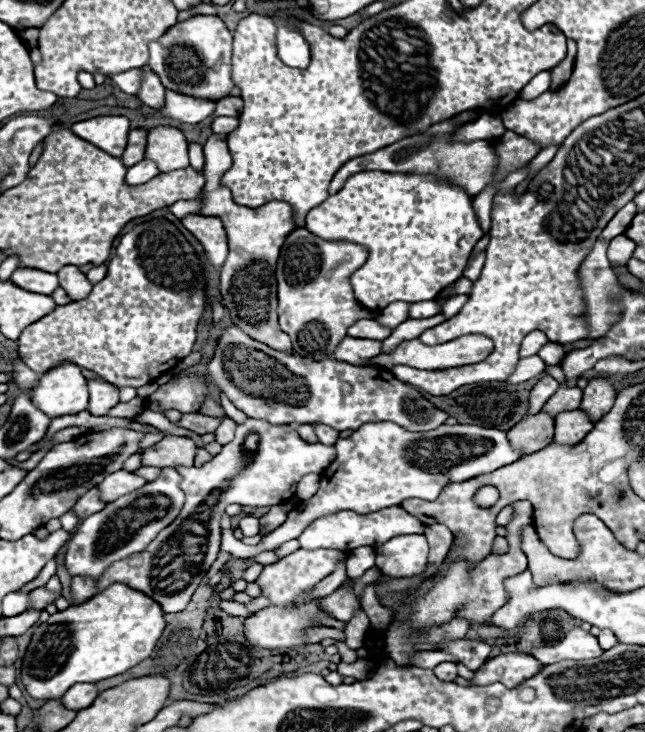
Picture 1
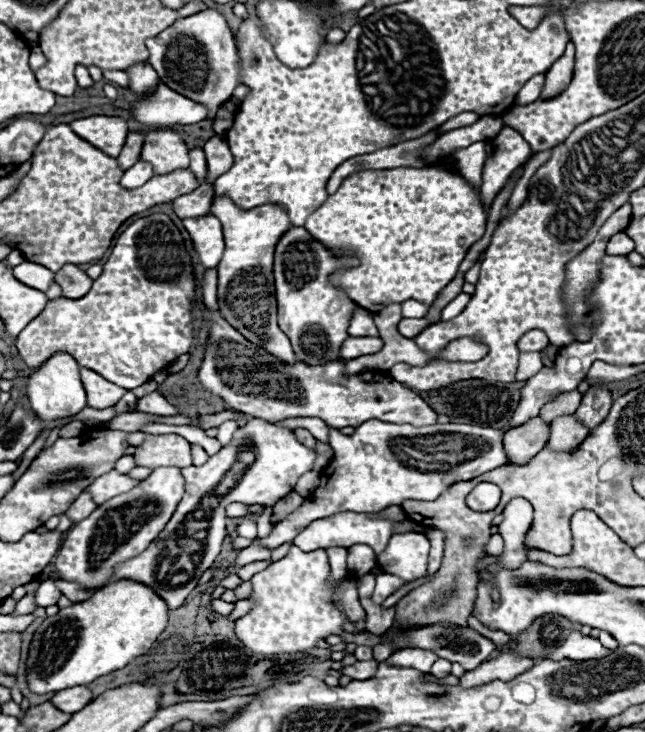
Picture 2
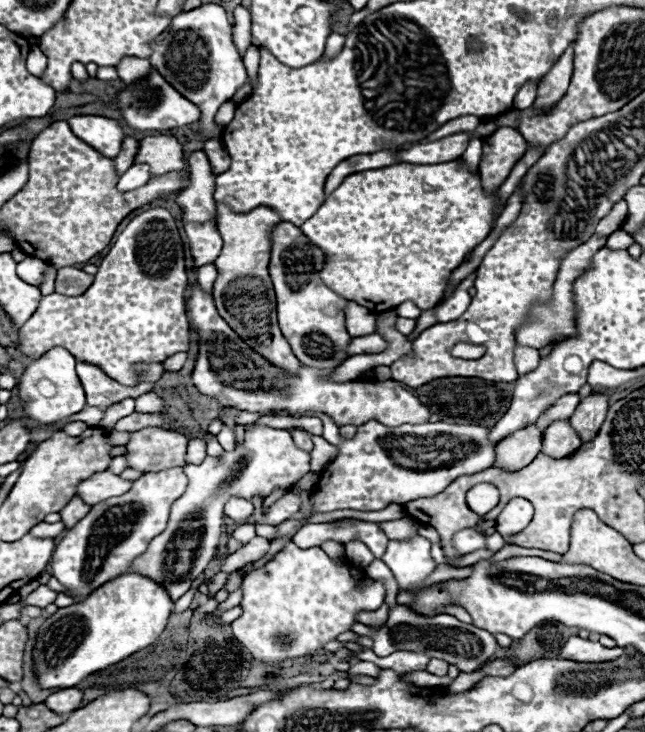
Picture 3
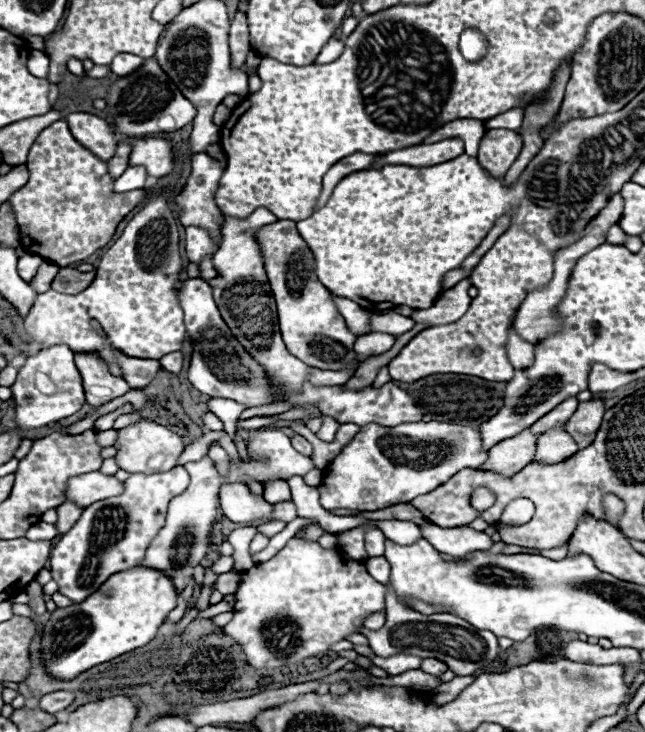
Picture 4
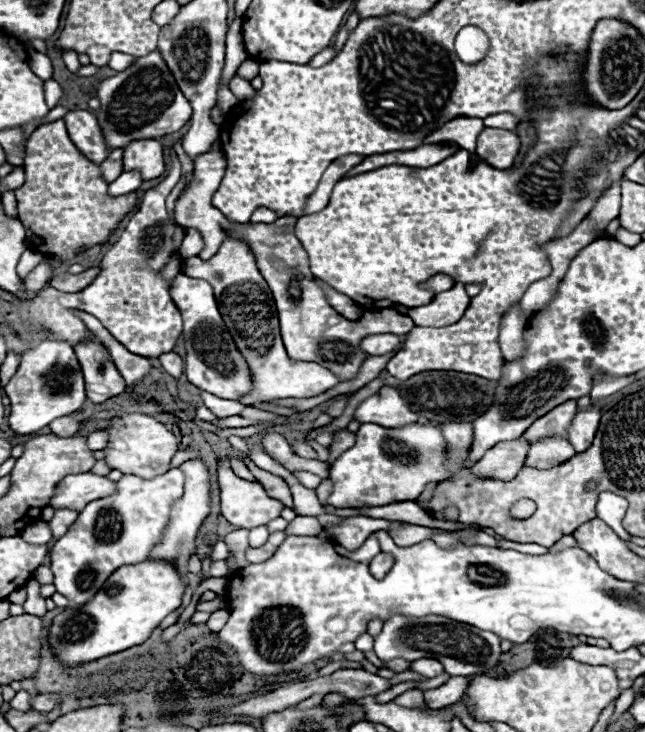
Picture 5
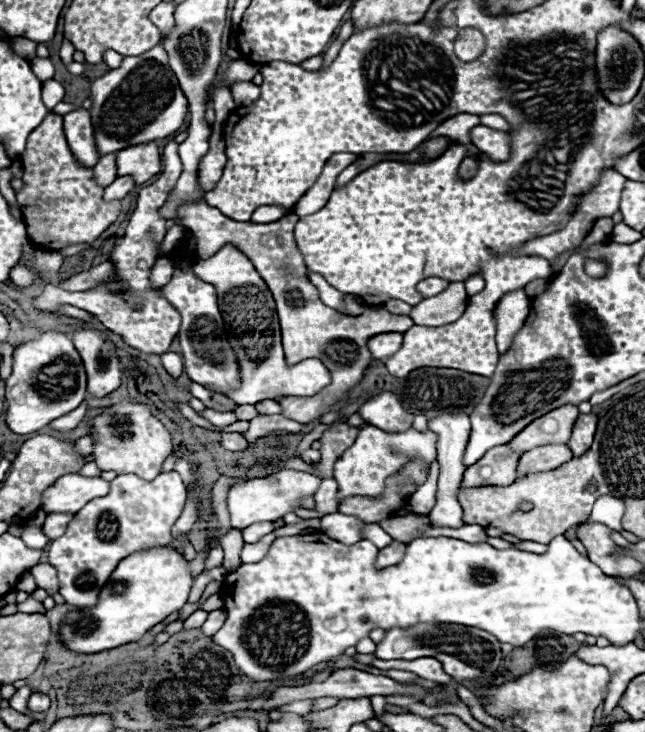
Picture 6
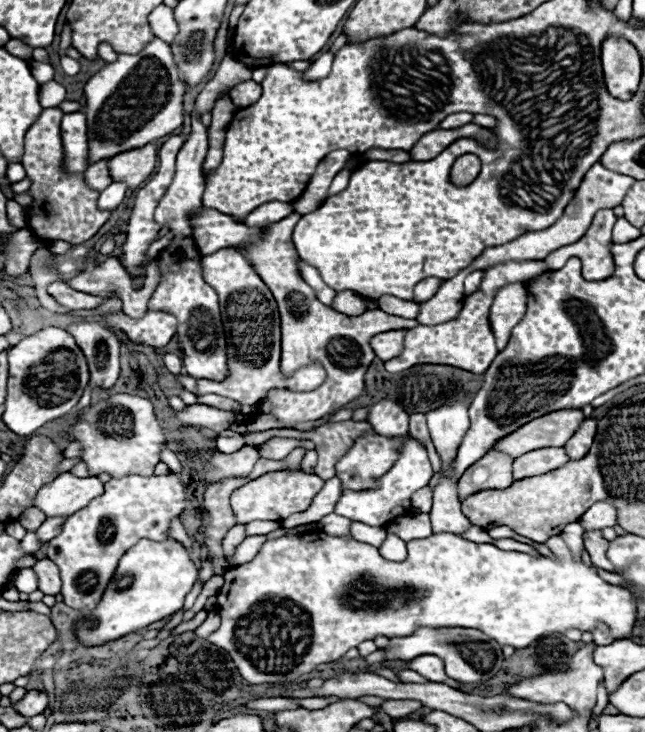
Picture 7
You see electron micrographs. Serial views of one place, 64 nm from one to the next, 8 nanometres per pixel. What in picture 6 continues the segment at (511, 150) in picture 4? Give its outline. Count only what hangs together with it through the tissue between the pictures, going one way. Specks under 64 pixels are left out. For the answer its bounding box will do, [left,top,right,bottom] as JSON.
[470,126,510,160]

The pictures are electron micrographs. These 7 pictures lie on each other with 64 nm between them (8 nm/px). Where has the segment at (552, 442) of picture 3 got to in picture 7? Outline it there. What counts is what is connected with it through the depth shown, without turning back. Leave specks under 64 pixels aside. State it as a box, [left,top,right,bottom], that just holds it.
[512,448,570,480]

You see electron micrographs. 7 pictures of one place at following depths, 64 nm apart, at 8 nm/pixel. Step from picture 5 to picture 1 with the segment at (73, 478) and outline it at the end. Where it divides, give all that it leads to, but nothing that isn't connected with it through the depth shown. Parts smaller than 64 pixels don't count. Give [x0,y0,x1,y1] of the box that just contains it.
[96,470,146,502]

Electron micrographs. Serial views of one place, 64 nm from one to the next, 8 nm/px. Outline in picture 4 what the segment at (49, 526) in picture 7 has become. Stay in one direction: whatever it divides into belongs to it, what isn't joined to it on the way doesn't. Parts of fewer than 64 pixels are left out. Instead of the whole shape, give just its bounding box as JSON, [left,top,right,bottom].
[56,502,82,532]

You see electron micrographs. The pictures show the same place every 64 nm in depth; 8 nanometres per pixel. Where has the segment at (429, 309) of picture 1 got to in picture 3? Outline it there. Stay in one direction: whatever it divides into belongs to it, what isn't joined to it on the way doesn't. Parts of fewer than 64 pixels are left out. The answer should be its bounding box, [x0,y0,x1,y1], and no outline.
[396,302,422,318]

